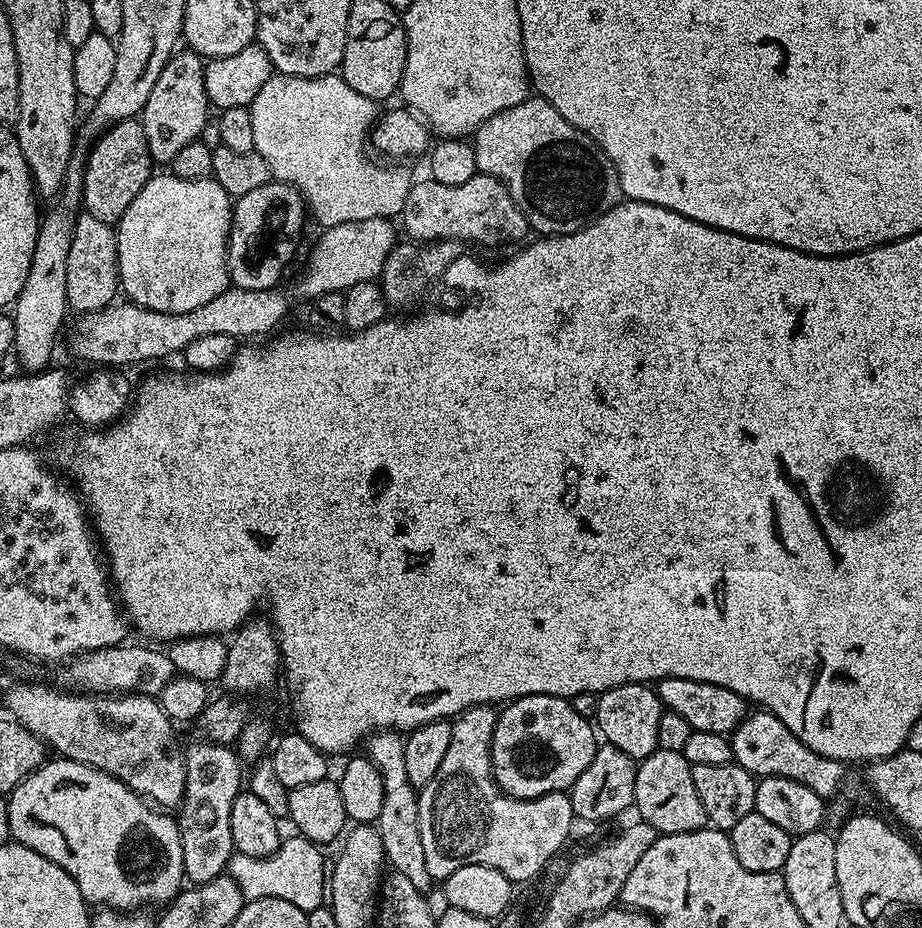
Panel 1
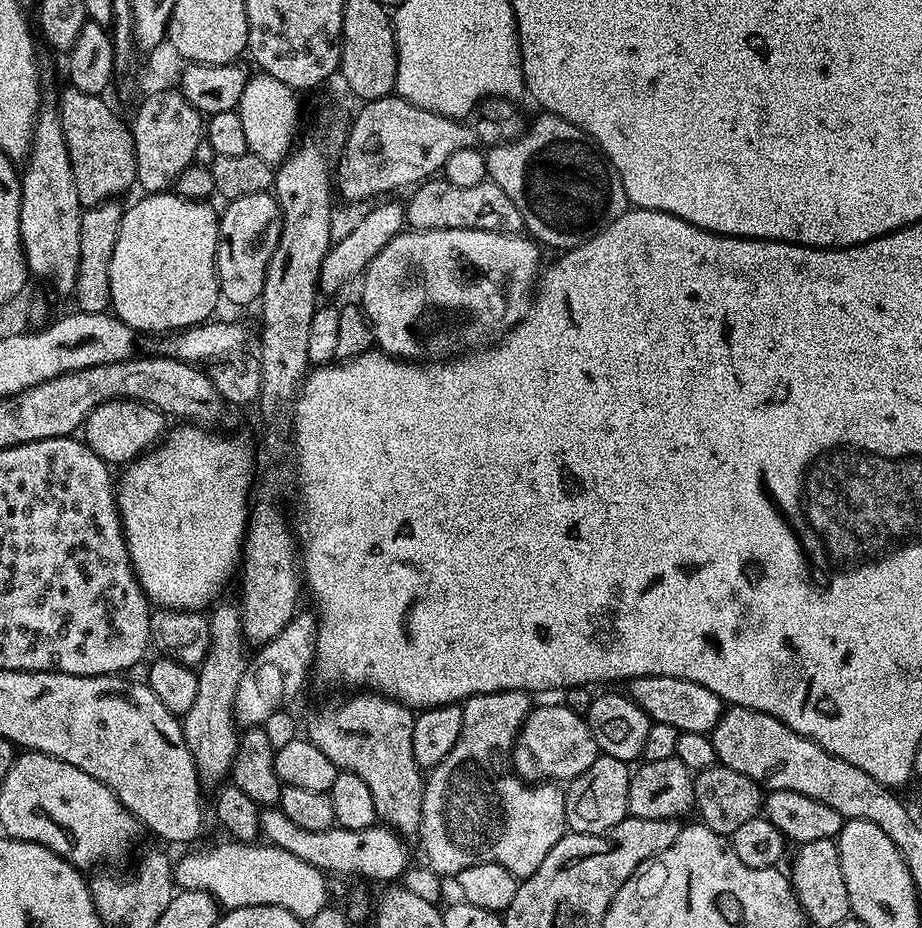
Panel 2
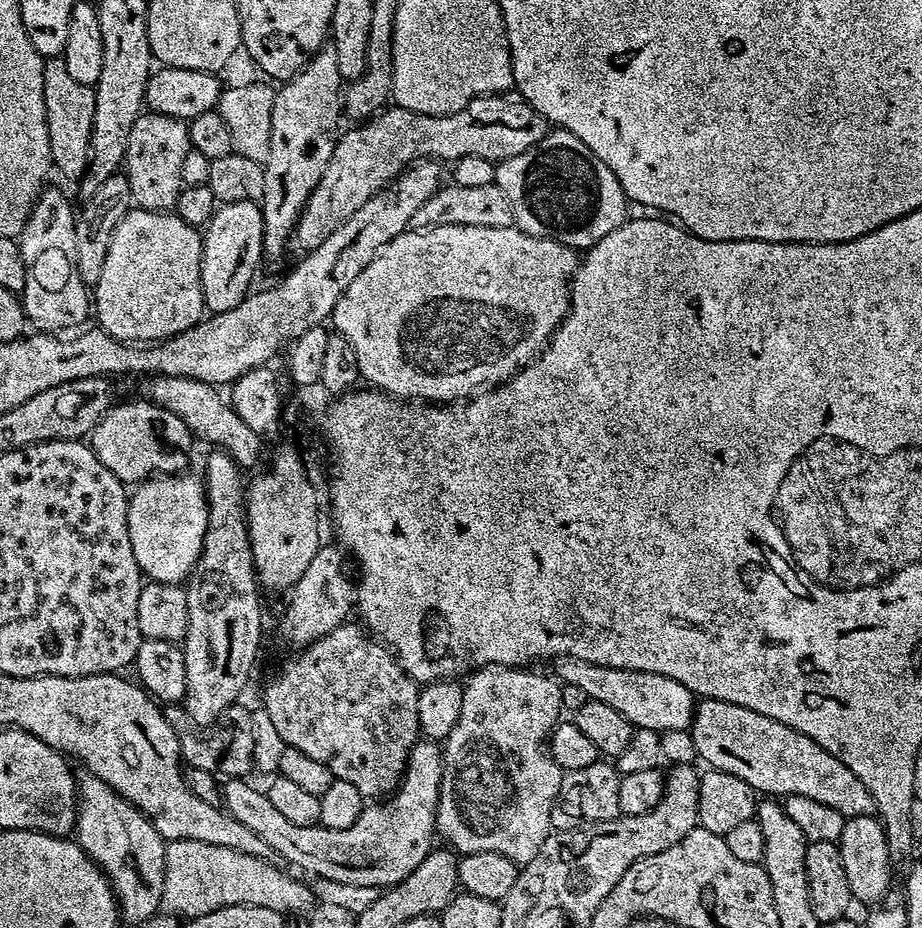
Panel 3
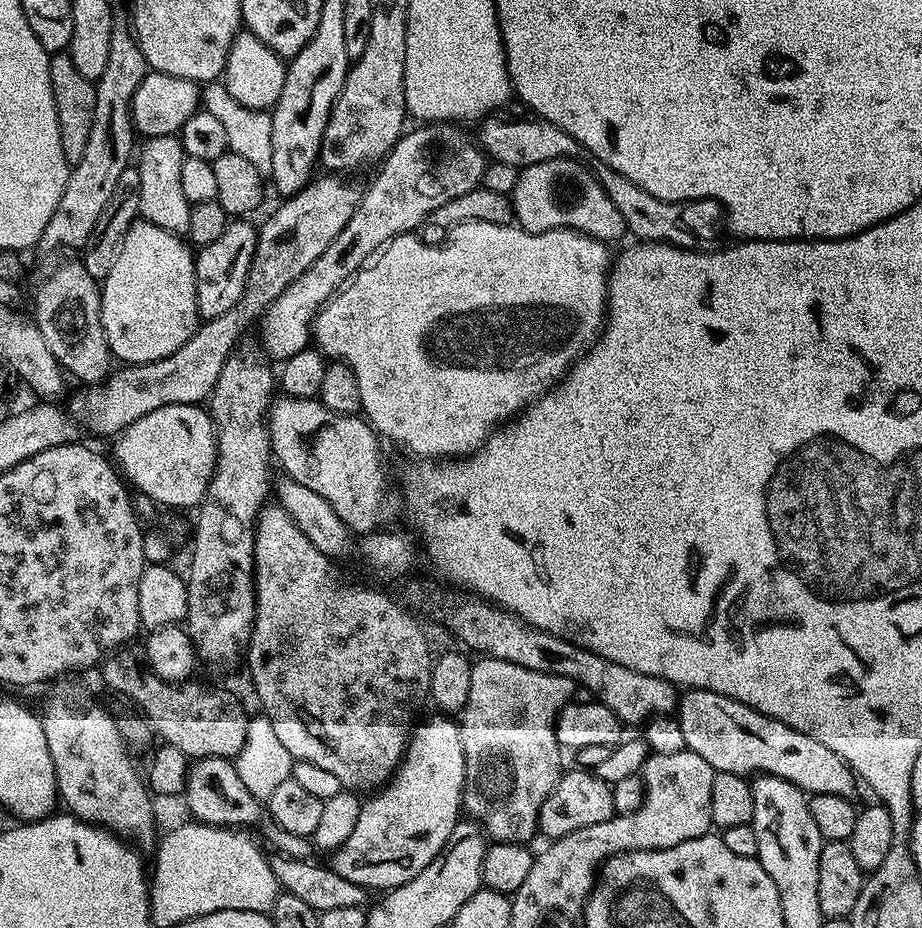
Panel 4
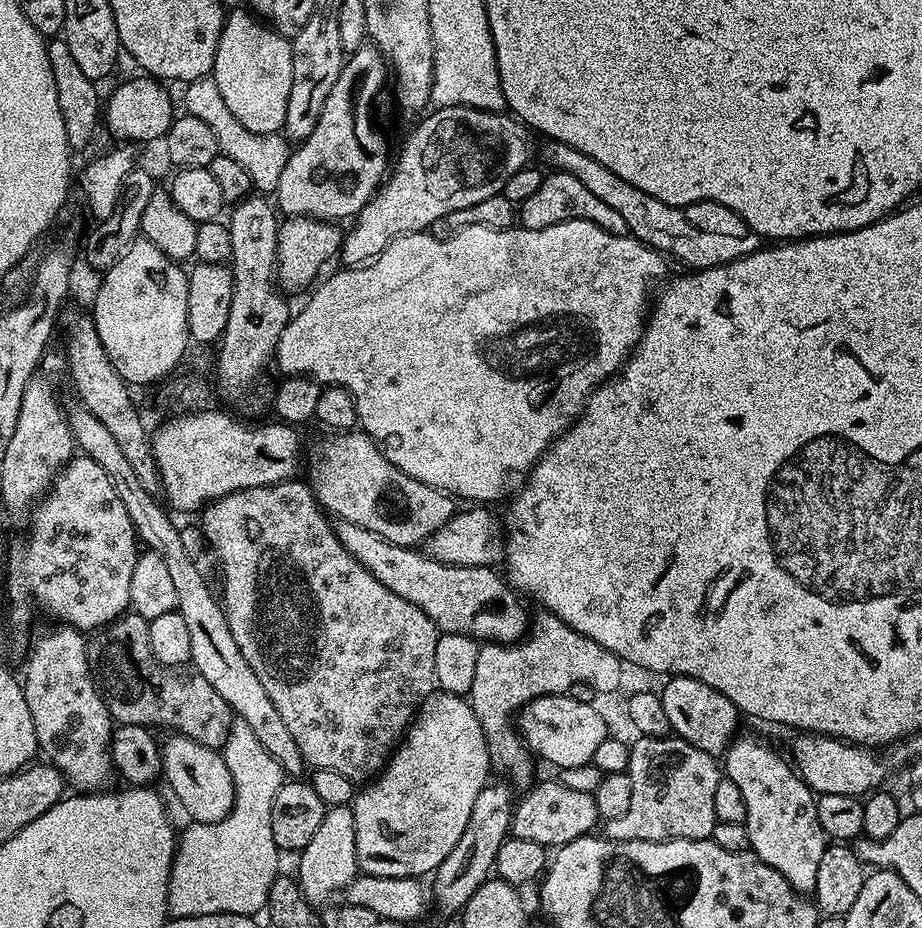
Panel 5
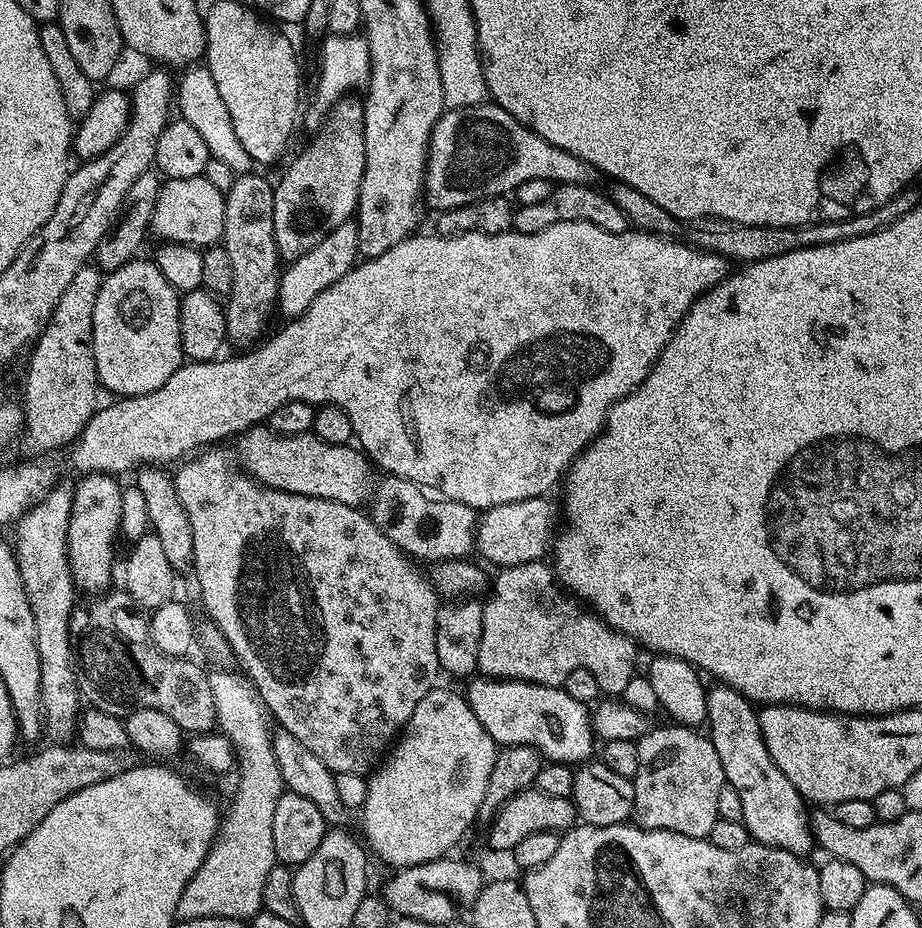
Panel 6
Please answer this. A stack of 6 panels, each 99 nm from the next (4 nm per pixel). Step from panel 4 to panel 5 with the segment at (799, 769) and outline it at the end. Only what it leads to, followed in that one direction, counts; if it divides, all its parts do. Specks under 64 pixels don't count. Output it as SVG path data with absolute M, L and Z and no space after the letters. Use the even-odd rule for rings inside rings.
M673 676L665 681L664 689L659 689L658 695L671 731L680 739L698 746L698 750L706 750L711 756L719 757L723 754L737 735L736 727L741 720L738 709L730 702L730 698L706 686L706 682L698 682L698 678Z

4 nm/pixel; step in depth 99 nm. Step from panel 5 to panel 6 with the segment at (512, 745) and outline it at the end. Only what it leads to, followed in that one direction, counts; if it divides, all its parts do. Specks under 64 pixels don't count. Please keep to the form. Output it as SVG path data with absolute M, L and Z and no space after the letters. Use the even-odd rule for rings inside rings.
M535 560L529 564L519 564L518 566L510 566L509 568L499 569L490 584L490 593L488 604L483 605L484 617L482 618L482 642L478 642L478 672L481 677L491 678L493 680L530 680L533 684L545 684L551 688L559 688L566 682L566 677L573 670L590 670L590 674L594 674L594 678L598 678L602 682L612 680L613 693L621 694L630 680L638 674L636 668L636 652L638 653L637 641L632 640L626 634L622 634L618 630L614 630L605 620L601 620L595 612L582 606L581 601L577 600L571 592L567 591L563 584L560 583L555 571L551 567L547 568L547 563Z

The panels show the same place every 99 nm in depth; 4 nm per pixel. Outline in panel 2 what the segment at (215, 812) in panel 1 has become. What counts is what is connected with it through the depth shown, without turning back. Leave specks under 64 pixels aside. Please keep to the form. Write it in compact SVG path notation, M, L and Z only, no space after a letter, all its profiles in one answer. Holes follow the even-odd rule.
M235 603L219 604L211 609L208 616L210 646L206 650L206 658L198 665L196 672L198 696L194 698L194 706L190 706L190 710L182 718L184 741L194 758L196 773L205 789L215 789L229 779L232 763L238 755L238 725L232 715L232 707L246 663L246 641L240 621L240 609Z

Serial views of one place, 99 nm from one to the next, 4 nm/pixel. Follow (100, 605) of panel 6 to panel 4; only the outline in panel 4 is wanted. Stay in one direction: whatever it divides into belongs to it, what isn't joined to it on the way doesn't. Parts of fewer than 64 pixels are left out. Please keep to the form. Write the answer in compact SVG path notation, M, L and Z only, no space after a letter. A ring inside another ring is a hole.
M124 646L119 650L113 650L104 657L99 665L98 673L104 679L104 684L112 692L117 692L124 700L133 704L135 711L150 725L151 731L161 737L163 743L170 746L178 746L182 754L189 758L202 756L223 756L235 758L242 750L248 734L249 713L244 713L244 708L228 692L215 692L204 684L196 684L195 679L182 680L179 684L158 678L152 669L147 667L141 653L132 649L132 646Z

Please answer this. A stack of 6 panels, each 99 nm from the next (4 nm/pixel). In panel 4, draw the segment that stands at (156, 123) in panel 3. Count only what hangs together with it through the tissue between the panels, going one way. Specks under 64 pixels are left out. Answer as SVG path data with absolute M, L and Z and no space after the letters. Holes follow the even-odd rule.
M153 136L143 143L144 149L141 152L139 149L134 164L140 183L139 219L162 226L162 230L167 232L187 233L192 205L188 203L186 194L182 194L182 162L186 159L184 147L176 136Z

